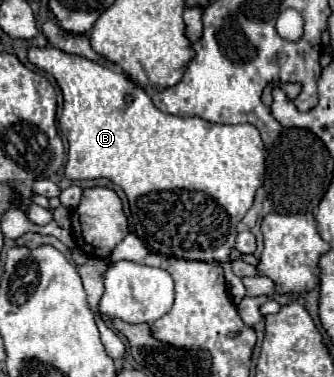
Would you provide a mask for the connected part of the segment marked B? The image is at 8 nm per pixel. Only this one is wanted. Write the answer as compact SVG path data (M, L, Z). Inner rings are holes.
M30 47L28 49L28 59L30 63L34 63L36 67L44 69L46 73L50 73L60 91L62 91L62 97L64 97L64 105L62 105L62 115L58 119L58 127L60 127L60 133L64 135L64 139L68 141L68 163L66 163L66 179L70 181L78 181L78 179L100 179L100 177L106 177L110 179L112 183L120 185L130 201L130 211L132 215L138 219L138 225L136 225L136 235L148 245L150 251L154 253L160 253L160 255L166 255L166 257L180 257L180 259L196 259L196 261L218 261L222 265L226 265L226 279L230 281L232 289L240 289L242 283L238 277L230 275L230 249L234 247L234 239L236 239L236 225L238 221L246 215L246 211L250 209L252 201L254 201L254 193L256 189L260 187L262 183L262 175L264 175L264 143L260 139L260 133L254 125L250 123L244 123L244 125L216 125L216 123L208 123L200 117L174 117L174 115L168 115L168 113L162 113L158 107L154 107L152 99L148 97L148 93L140 87L136 87L122 71L116 71L116 69L108 69L108 67L102 67L86 57L80 57L80 55L68 55L68 53L62 53L60 49L54 49L54 47ZM126 93L132 93L134 101L130 105L124 103L124 97Z

